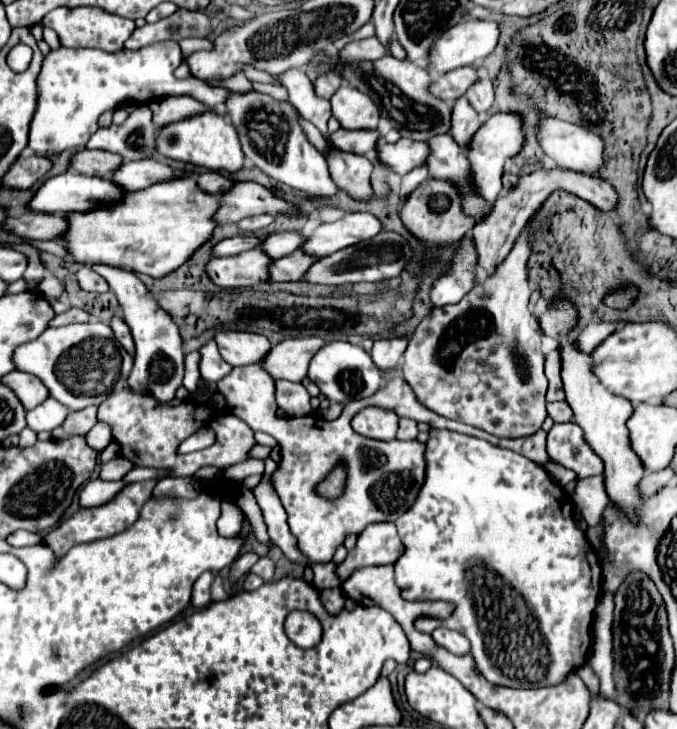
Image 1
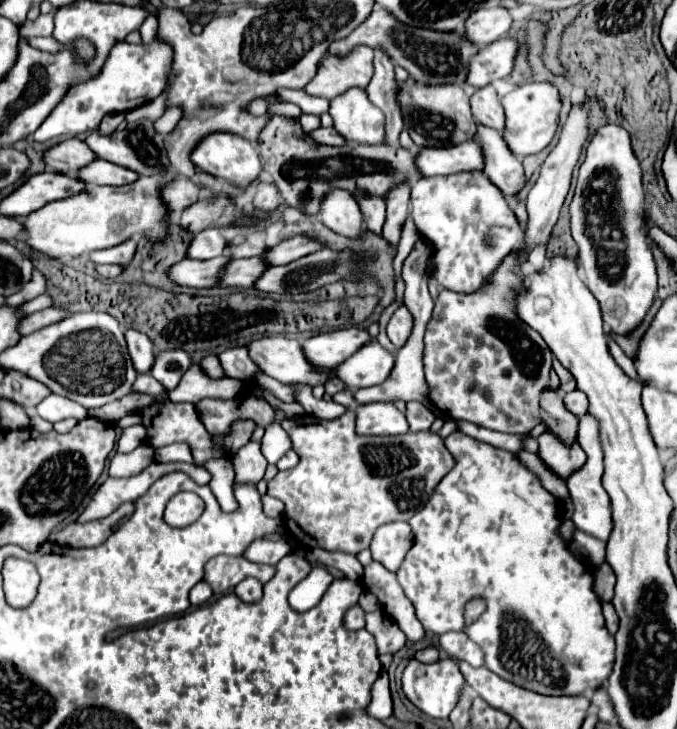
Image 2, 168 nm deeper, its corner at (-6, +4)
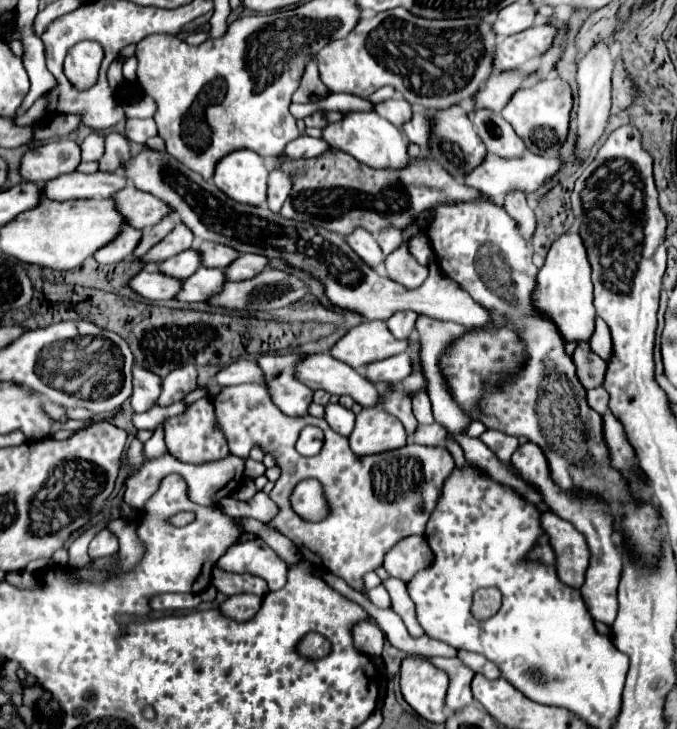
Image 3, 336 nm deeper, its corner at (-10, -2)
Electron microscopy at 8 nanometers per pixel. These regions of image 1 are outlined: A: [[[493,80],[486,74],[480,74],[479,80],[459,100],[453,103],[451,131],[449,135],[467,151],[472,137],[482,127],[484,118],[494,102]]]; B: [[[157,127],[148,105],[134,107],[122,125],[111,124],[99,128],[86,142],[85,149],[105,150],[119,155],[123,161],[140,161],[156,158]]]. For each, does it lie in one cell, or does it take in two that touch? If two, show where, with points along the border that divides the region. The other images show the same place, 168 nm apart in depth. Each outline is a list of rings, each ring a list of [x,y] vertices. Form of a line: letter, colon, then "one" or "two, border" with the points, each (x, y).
A: two, border (465, 96), (472, 109), (482, 118)
B: one

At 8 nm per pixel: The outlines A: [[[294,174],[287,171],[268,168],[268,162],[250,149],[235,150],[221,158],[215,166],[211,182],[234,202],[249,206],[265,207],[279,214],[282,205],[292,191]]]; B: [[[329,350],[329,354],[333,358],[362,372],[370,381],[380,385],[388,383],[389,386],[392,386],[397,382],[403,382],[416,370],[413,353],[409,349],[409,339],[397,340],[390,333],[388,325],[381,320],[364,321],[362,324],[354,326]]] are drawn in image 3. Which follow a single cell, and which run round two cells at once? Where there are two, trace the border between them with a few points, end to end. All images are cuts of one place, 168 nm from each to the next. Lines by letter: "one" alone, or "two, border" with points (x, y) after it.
A: two, border (270, 169), (266, 178), (266, 205)
B: two, border (409, 351), (401, 351), (384, 359), (371, 362), (362, 372)

